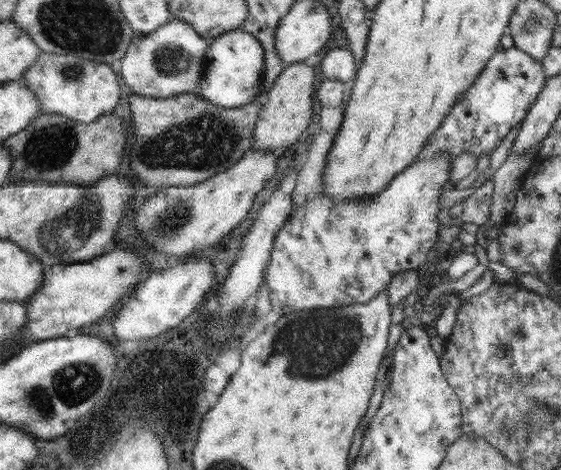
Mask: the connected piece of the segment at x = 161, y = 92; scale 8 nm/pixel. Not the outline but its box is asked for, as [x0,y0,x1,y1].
[119,17,209,98]

